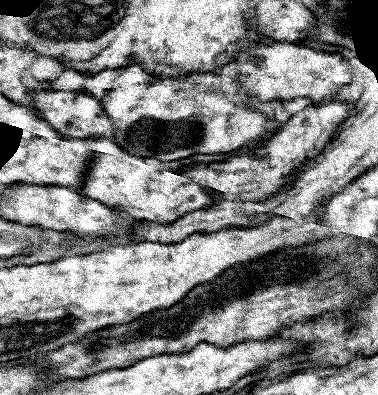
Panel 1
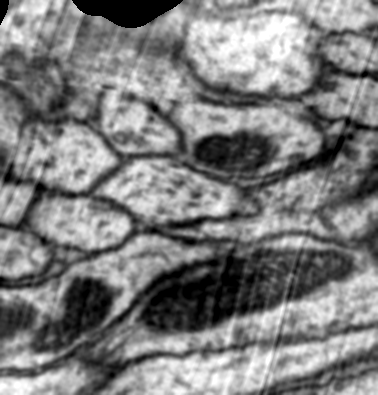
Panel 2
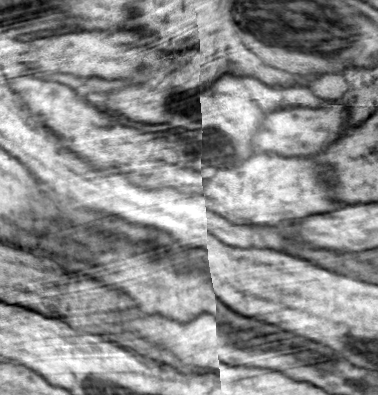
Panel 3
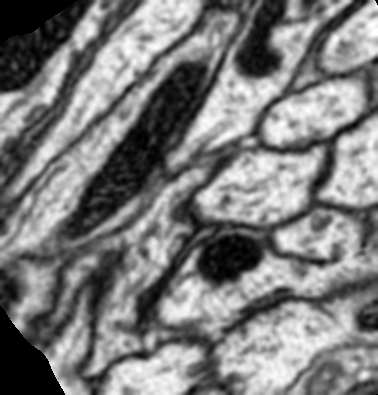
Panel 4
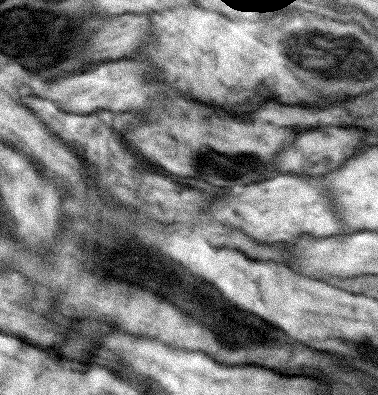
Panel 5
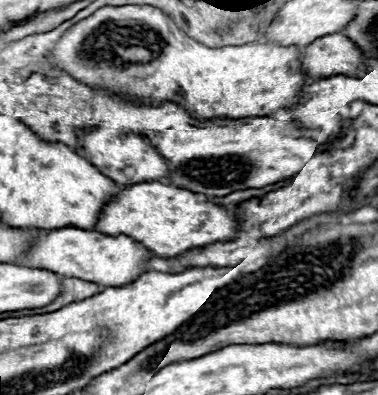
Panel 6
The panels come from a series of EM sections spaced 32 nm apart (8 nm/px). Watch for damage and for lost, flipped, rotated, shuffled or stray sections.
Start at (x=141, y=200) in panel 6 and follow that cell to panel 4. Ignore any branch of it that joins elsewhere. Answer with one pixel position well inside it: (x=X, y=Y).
(x=255, y=187)

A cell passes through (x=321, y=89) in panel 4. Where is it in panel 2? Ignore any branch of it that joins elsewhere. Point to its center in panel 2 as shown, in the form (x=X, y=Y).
(x=93, y=224)

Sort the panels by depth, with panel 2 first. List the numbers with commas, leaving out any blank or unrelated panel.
2, 4, 6, 5, 1, 3

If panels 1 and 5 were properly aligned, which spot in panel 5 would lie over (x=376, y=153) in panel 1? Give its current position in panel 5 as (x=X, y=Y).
(x=1, y=132)

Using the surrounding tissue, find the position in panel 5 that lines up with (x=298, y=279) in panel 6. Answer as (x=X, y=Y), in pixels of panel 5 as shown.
(x=136, y=271)

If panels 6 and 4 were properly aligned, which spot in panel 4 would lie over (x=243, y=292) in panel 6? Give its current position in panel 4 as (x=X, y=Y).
(x=166, y=124)

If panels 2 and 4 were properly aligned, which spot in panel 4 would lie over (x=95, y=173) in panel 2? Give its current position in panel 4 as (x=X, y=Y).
(x=330, y=170)

